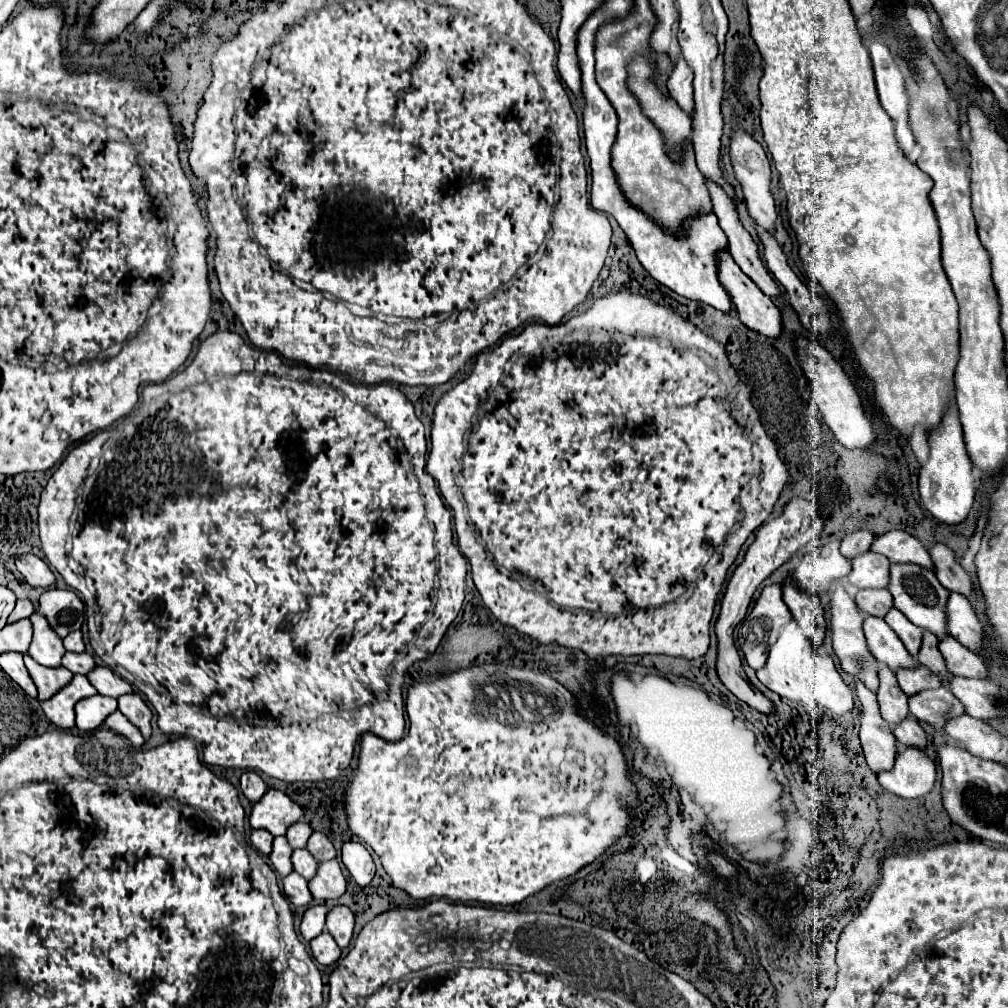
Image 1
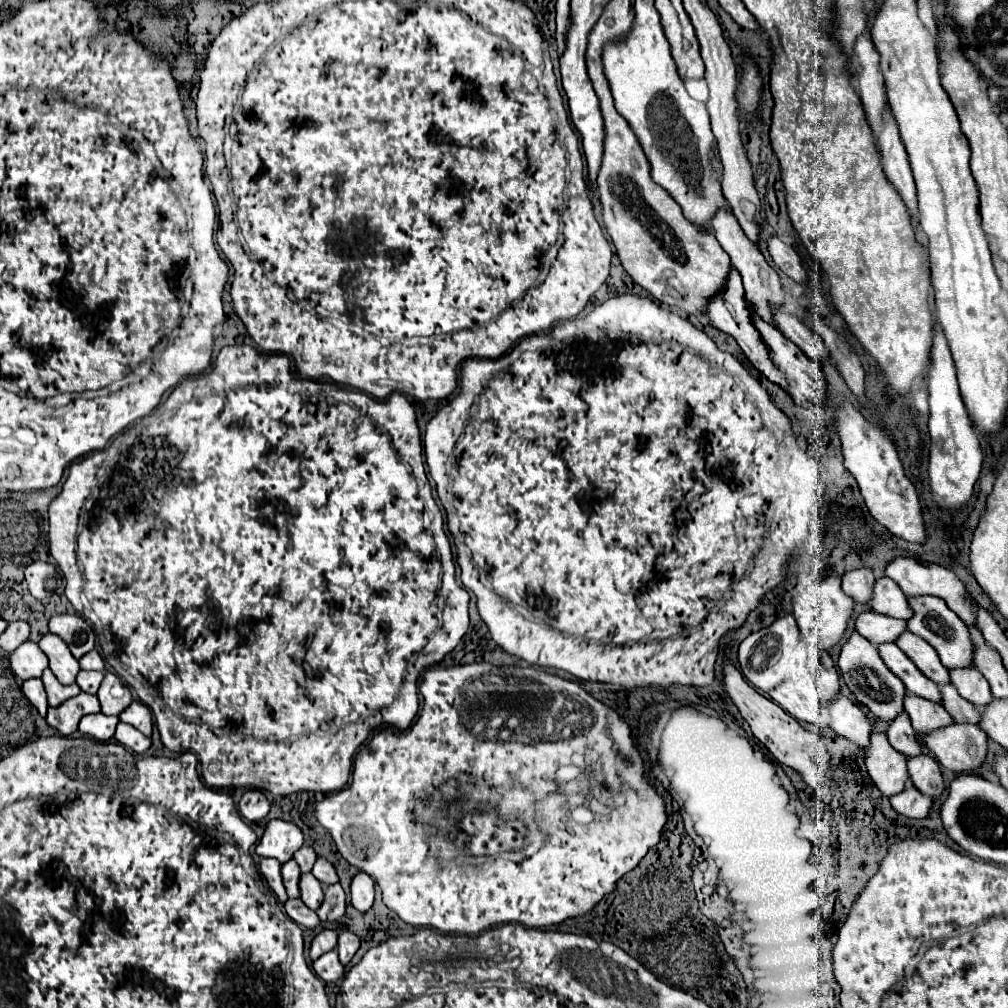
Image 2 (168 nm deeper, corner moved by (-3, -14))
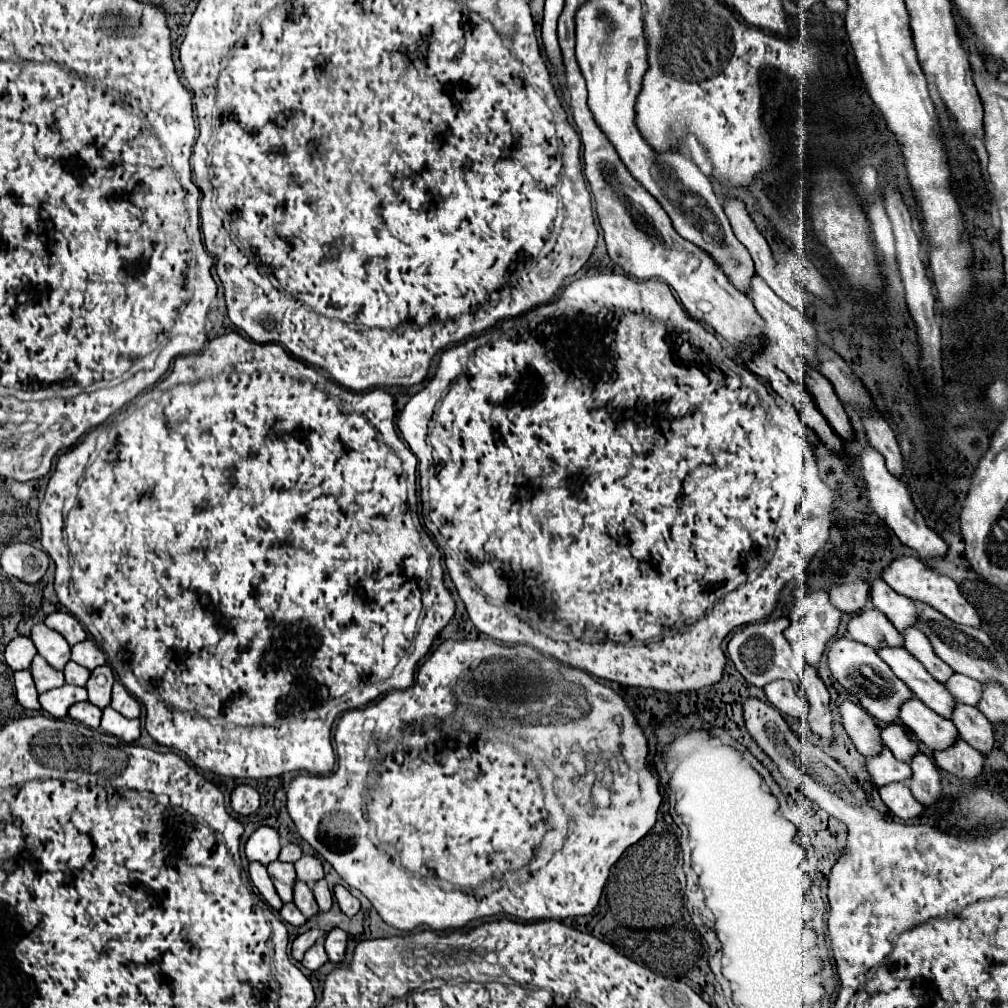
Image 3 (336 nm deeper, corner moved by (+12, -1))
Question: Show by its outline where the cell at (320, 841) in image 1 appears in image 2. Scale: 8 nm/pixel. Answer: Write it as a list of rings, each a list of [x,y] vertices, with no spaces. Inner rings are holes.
[[[317,858],[317,862],[315,862],[315,866],[313,866],[311,874],[313,874],[321,884],[325,884],[325,886],[339,882],[337,872],[335,872],[335,868],[333,868],[333,864],[331,864],[331,862],[327,862],[325,858]]]

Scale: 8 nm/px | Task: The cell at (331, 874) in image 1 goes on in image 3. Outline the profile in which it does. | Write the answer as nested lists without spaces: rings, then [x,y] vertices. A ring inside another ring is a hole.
[[[324,879],[312,883],[312,893],[316,897],[316,903],[318,903],[320,911],[328,911],[332,907],[332,893],[330,893],[330,889],[328,889]]]

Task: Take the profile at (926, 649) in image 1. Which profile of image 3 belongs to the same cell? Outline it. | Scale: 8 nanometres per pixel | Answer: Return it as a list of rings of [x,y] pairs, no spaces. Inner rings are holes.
[[[964,703],[954,705],[952,709],[952,723],[956,725],[960,737],[968,741],[972,747],[976,745],[978,751],[988,753],[994,745],[994,731],[990,721],[980,713],[978,707],[968,707]]]

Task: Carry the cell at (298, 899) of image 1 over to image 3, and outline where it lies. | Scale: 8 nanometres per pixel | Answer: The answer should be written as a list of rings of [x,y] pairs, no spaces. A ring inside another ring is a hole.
[[[292,903],[292,905],[282,905],[282,909],[280,909],[280,917],[282,917],[284,921],[296,925],[296,927],[300,927],[300,925],[306,923],[306,917],[296,909],[294,903]]]

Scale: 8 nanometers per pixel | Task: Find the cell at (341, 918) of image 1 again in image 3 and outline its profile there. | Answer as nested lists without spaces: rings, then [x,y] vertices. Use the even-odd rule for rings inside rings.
[[[334,927],[328,935],[326,935],[326,953],[330,957],[330,961],[338,963],[342,961],[344,957],[344,951],[346,951],[346,941],[348,941],[348,935],[346,931]]]

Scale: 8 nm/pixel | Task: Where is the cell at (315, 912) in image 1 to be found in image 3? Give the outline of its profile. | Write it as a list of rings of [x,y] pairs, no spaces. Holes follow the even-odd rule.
[[[310,929],[310,931],[302,933],[300,937],[296,937],[296,941],[292,943],[292,957],[294,957],[296,961],[302,961],[304,953],[306,953],[320,937],[324,937],[324,931],[320,931],[320,929]]]

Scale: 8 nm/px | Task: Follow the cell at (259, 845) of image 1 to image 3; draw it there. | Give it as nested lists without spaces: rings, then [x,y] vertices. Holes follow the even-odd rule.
[[[252,861],[252,863],[250,863],[250,879],[252,879],[254,887],[260,891],[260,895],[266,899],[266,903],[268,903],[272,909],[280,911],[282,901],[280,901],[280,897],[278,897],[274,885],[272,885],[272,881],[270,881],[270,877],[268,877],[266,867],[260,865],[258,861]]]

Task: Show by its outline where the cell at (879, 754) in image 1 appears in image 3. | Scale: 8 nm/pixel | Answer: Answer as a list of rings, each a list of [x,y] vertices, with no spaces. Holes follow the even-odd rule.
[[[886,745],[880,749],[876,757],[866,759],[866,769],[876,787],[896,783],[896,781],[908,781],[912,775],[910,765],[904,761],[898,761]]]

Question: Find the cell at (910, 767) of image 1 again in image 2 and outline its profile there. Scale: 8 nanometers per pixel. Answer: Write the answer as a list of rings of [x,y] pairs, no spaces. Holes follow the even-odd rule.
[[[909,784],[901,794],[891,796],[889,800],[891,800],[891,806],[899,814],[903,814],[907,818],[915,818],[915,820],[927,818],[929,810],[933,806],[933,800],[927,798],[927,796],[923,796],[923,794],[919,794],[919,790],[913,788],[913,784]]]

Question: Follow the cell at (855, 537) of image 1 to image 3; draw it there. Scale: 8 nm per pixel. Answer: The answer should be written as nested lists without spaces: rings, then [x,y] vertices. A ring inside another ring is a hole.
[[[850,581],[836,585],[836,589],[830,589],[830,601],[842,613],[858,613],[866,605],[868,591],[868,581]]]

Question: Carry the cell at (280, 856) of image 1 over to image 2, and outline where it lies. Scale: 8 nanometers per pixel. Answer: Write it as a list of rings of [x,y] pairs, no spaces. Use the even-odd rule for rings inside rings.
[[[295,860],[287,862],[281,868],[281,872],[283,872],[283,884],[287,888],[289,898],[299,898],[299,876],[301,876],[301,872],[299,872],[299,866],[295,866]]]

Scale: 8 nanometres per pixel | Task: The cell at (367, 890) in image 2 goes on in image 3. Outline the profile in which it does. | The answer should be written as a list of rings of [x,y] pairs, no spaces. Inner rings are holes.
[[[336,885],[336,887],[334,887],[334,897],[336,897],[340,909],[342,909],[348,917],[352,917],[352,915],[358,913],[358,909],[360,909],[360,901],[358,901],[358,899],[356,899],[344,885]]]

